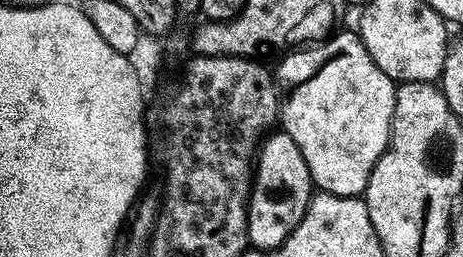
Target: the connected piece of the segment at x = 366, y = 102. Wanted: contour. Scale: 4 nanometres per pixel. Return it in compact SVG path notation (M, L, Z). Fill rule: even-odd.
M357 32L338 33L311 44L309 47L298 47L293 51L287 52L286 57L278 65L278 70L273 70L272 76L276 82L276 88L280 94L280 125L286 134L292 139L292 143L296 143L296 147L300 147L300 155L304 155L304 163L308 163L308 171L310 172L310 180L323 193L331 193L332 195L340 195L341 197L356 197L366 192L366 184L372 175L372 171L376 167L376 163L380 159L380 155L390 143L390 124L394 118L394 90L396 82L388 75L384 75L384 71L380 71L380 67L376 67L376 63L372 59L372 55L368 55L368 51L358 40Z

